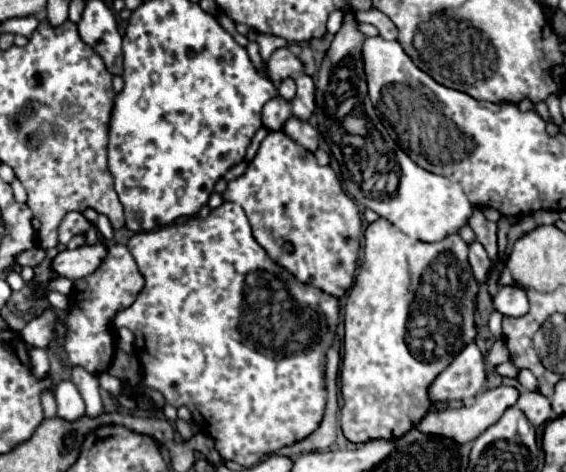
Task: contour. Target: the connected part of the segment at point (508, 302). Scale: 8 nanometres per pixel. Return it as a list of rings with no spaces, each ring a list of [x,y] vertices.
[[[503,286],[493,298],[493,306],[503,316],[523,316],[529,310],[527,294],[521,286]]]

